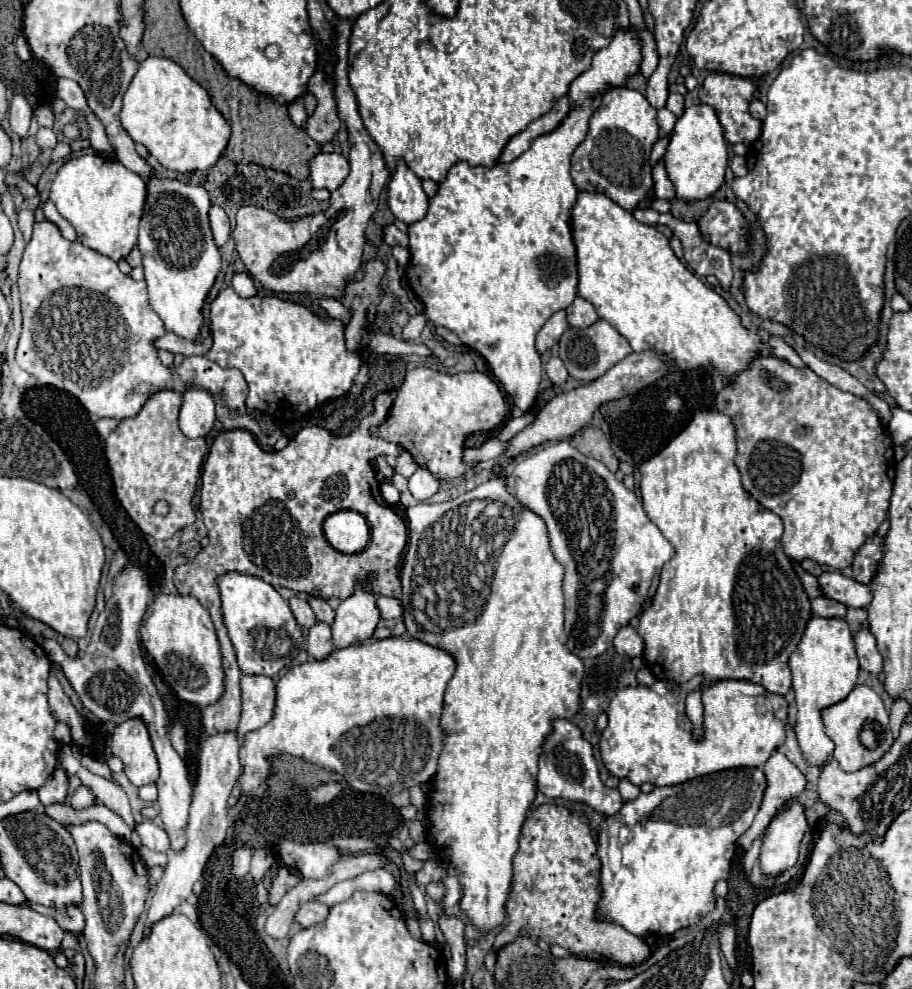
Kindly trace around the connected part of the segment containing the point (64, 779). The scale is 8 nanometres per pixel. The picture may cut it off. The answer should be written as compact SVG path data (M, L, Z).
M58 766L52 778L38 790L38 796L44 806L50 806L50 804L64 804L66 794L68 794L68 774Z

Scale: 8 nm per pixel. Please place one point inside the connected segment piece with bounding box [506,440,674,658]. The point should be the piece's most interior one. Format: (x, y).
(611, 551)

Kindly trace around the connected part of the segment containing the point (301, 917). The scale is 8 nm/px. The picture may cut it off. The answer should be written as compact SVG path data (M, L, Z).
M308 902L308 904L302 904L298 914L296 914L296 922L302 924L304 928L308 926L314 926L314 924L320 924L324 922L324 918L328 916L330 912L330 906L324 906L322 902Z

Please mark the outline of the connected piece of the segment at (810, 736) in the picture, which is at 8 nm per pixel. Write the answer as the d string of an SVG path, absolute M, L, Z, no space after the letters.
M812 616L798 648L790 656L790 670L798 704L798 718L794 726L798 746L810 766L824 766L834 752L834 742L824 734L822 710L842 702L854 690L860 670L848 622L844 618Z

